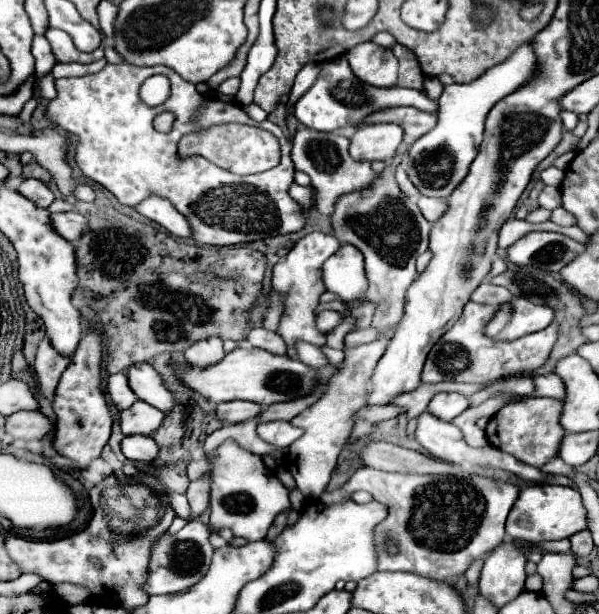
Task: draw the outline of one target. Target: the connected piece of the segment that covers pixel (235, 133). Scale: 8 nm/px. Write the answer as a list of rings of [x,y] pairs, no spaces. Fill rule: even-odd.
[[[220,124],[220,126],[210,126],[204,130],[198,130],[198,132],[190,132],[190,134],[186,134],[186,148],[178,148],[178,152],[180,152],[180,156],[198,154],[234,174],[266,172],[280,164],[278,138],[268,130],[262,130],[256,126],[246,126],[246,124]]]

